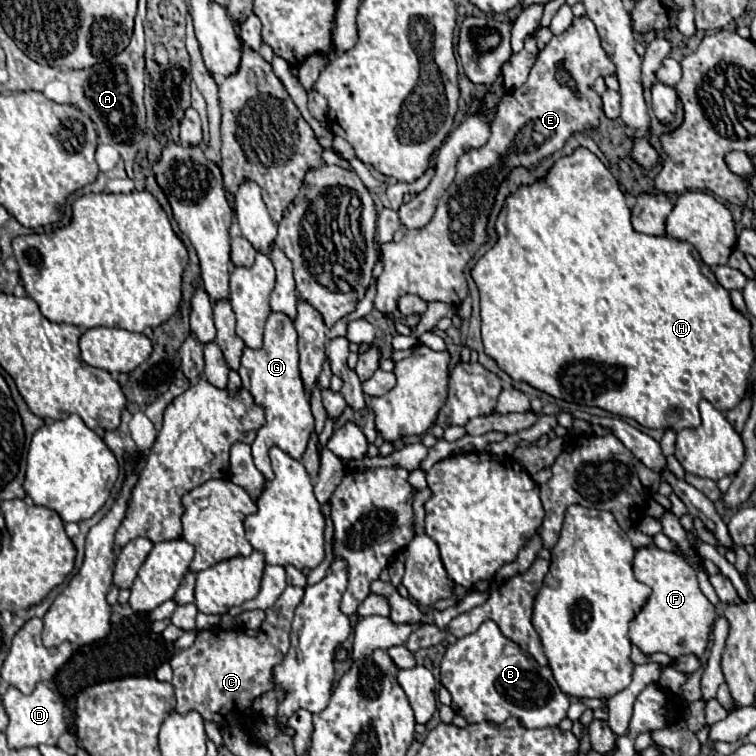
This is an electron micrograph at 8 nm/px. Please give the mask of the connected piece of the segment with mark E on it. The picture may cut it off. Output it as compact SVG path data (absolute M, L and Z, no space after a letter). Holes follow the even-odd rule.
M576 17L562 35L554 35L538 53L528 81L520 89L506 93L498 105L488 143L480 149L470 149L458 159L456 179L438 201L432 221L420 231L406 231L400 241L378 245L384 271L376 279L374 309L386 315L394 313L396 301L406 293L420 295L424 301L446 301L456 307L462 303L468 295L464 269L474 253L488 243L486 227L498 185L508 179L514 167L532 171L544 157L562 151L570 135L600 125L602 101L592 91L600 75L616 75L616 65L602 49L594 23L588 17ZM558 63L574 79L578 95L558 95Z

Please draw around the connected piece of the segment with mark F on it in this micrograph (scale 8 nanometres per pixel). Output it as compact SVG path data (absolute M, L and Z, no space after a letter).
M646 547L636 551L634 575L652 589L652 595L630 625L628 635L632 645L640 647L644 653L666 653L672 659L682 655L702 657L710 641L716 609L700 591L694 569L676 553Z

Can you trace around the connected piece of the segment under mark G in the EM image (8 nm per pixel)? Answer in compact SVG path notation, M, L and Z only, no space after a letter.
M270 313L264 331L264 347L258 351L244 349L238 375L242 377L242 387L252 395L254 403L264 409L266 423L256 431L256 439L252 443L252 457L264 479L272 481L268 451L272 447L280 447L290 457L302 457L314 431L314 417L310 413L308 395L298 373L296 329L288 317L284 317L282 313Z

